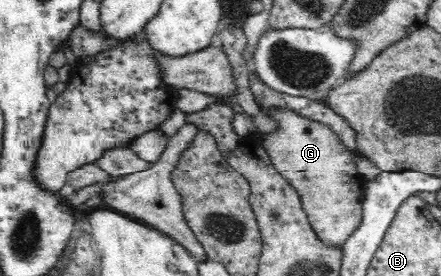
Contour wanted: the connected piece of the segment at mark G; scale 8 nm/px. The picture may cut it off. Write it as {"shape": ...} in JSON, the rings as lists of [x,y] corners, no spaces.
{"shape":[[[260,108],[260,110],[279,126],[279,130],[274,133],[258,136],[270,156],[273,166],[300,194],[304,212],[308,216],[312,229],[318,234],[318,238],[336,249],[342,250],[351,233],[361,224],[361,209],[366,188],[365,179],[357,171],[353,153],[340,142],[340,138],[334,134],[334,131],[324,124],[312,122],[290,110],[279,110],[278,112],[270,112],[264,108]]]}

